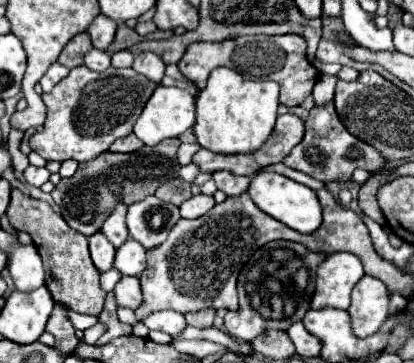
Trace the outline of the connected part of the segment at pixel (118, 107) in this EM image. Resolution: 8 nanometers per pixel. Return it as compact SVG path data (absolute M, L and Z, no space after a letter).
M78 66L70 70L70 74L48 94L42 94L42 100L48 106L48 118L44 122L44 130L30 138L30 146L44 160L94 160L106 152L114 140L132 132L132 126L154 88L156 82L150 82L132 68L110 66L104 72L92 72L86 66Z

